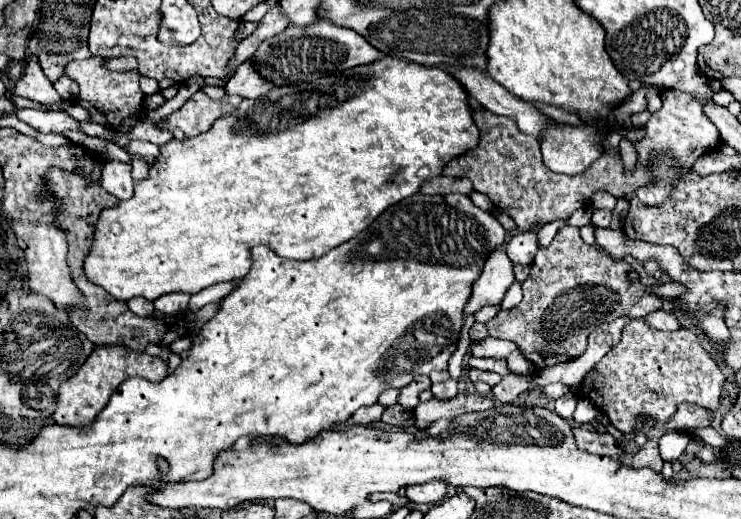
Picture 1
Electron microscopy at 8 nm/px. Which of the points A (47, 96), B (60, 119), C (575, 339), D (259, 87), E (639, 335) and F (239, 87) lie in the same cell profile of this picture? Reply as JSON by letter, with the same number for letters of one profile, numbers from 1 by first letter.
{"A":1,"B":2,"C":3,"D":4,"E":5,"F":4}

